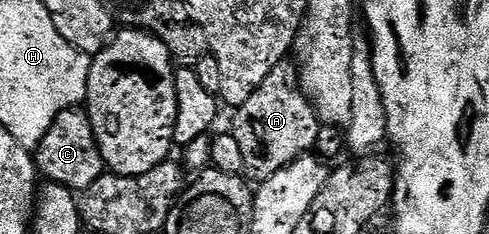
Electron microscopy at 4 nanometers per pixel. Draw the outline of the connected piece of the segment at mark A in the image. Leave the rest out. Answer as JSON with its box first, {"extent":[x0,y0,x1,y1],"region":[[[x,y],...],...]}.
{"extent":[231,62,322,182],"region":[[[282,62],[267,74],[261,86],[253,89],[251,98],[236,109],[231,134],[239,142],[243,154],[245,172],[253,175],[257,182],[279,174],[300,156],[314,147],[314,140],[322,135],[319,119],[312,100],[299,87],[299,68],[296,63]]]}

